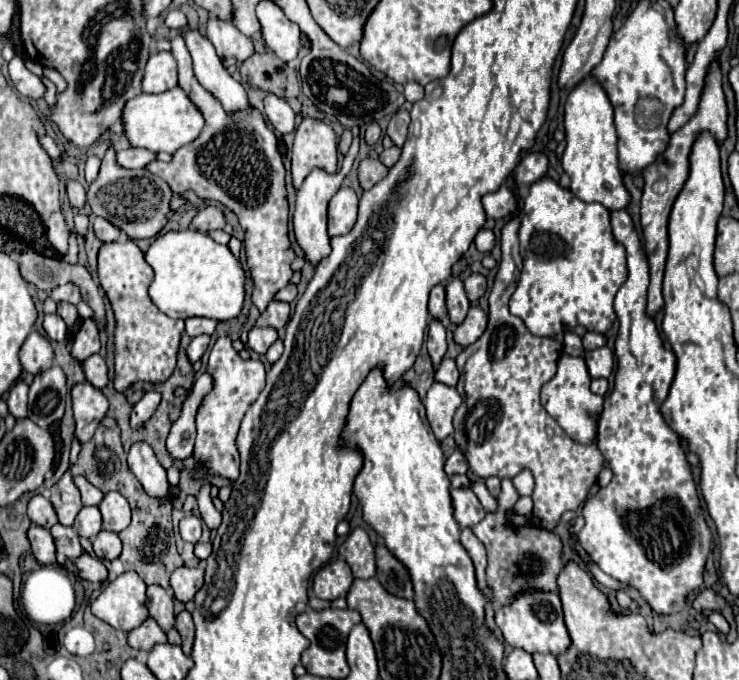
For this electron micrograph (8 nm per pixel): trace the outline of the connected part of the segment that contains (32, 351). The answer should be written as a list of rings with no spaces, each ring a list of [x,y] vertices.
[[[36,329],[26,337],[22,349],[20,349],[20,363],[24,371],[36,375],[44,369],[50,369],[54,363],[54,351],[48,339],[44,339]]]

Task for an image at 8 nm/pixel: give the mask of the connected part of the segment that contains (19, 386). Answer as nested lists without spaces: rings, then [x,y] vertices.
[[[20,379],[12,385],[10,393],[8,393],[8,409],[16,419],[24,419],[26,417],[26,399],[28,399],[28,385]]]

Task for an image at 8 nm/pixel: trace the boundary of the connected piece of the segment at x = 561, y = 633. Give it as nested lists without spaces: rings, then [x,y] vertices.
[[[558,593],[518,595],[512,605],[506,605],[496,611],[496,625],[500,627],[508,645],[520,647],[528,653],[552,653],[554,657],[560,657],[568,651],[570,645]]]

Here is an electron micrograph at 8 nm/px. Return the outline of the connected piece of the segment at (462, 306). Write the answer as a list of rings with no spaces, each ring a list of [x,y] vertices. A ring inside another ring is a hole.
[[[452,277],[446,283],[446,307],[448,307],[448,317],[452,323],[462,323],[468,309],[470,309],[470,301],[464,293],[464,285],[460,281],[460,277]]]

